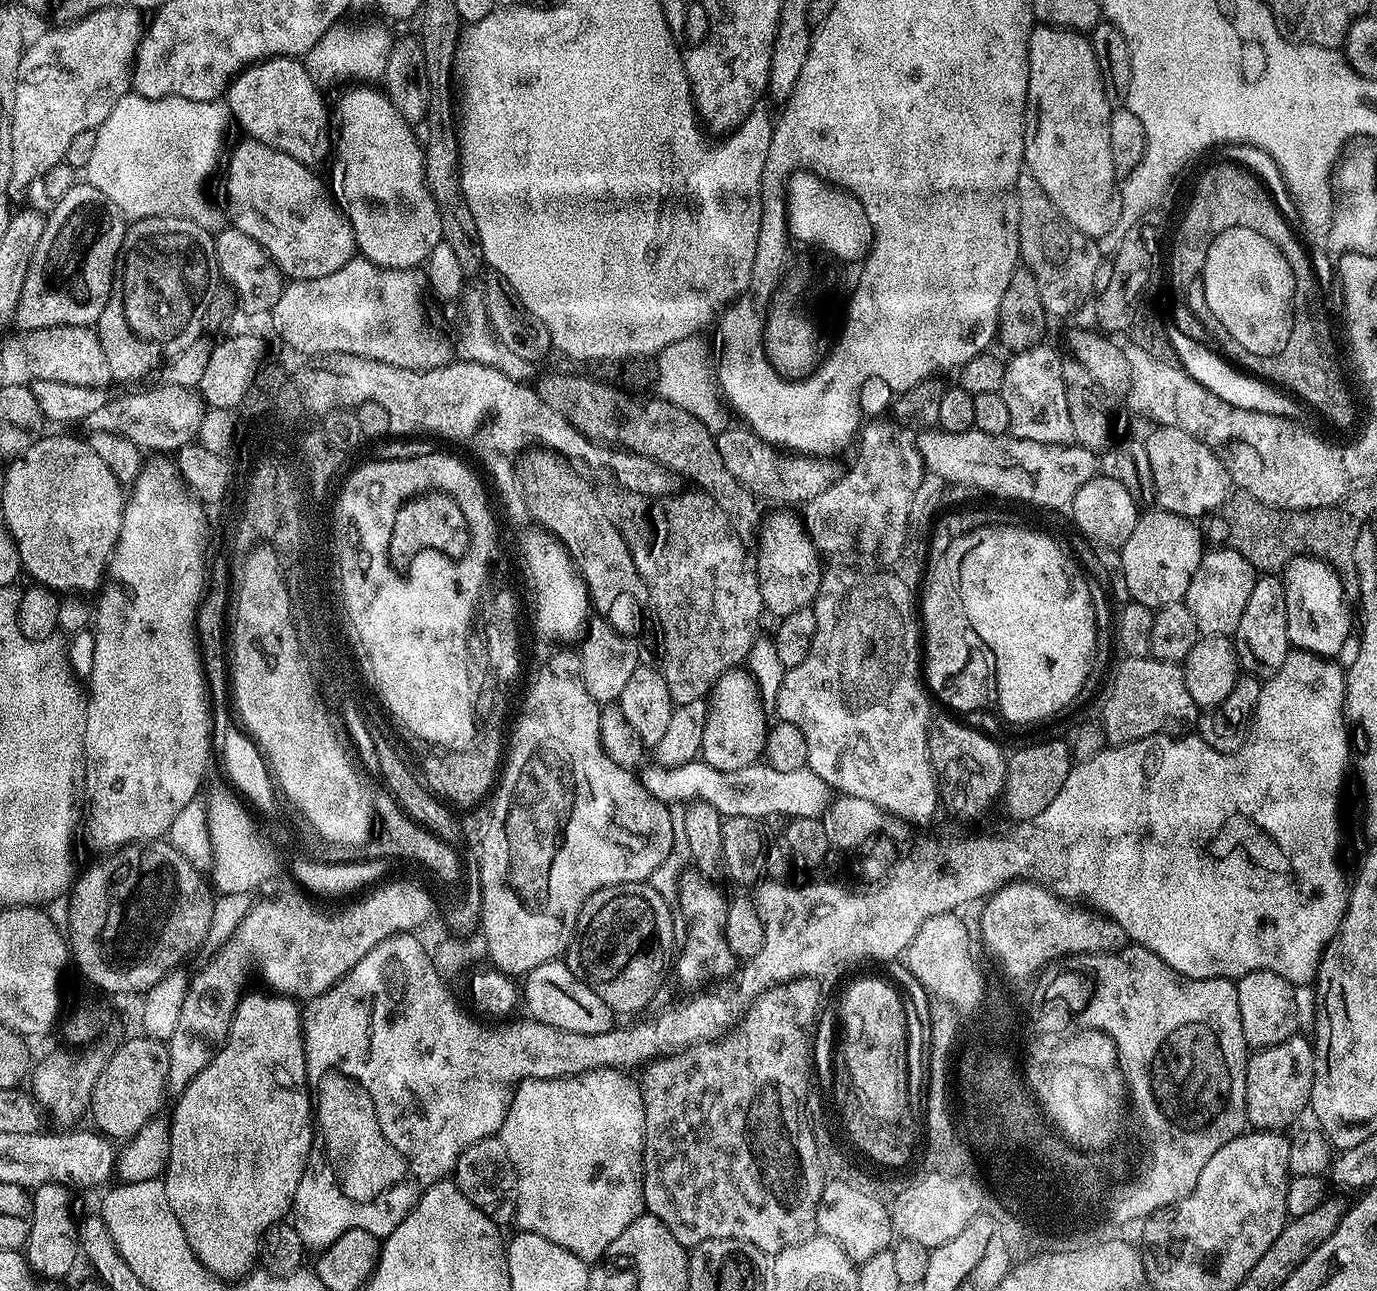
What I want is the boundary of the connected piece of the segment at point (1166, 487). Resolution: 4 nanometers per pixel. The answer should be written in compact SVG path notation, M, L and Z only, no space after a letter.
M1159 426L1143 437L1150 458L1150 474L1154 474L1156 504L1163 511L1189 518L1203 518L1228 499L1233 482L1222 462L1198 438L1174 426Z

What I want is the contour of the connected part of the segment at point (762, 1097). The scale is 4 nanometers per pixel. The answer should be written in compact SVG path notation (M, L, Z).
M808 978L785 980L768 989L766 998L756 998L752 1002L752 1009L741 1018L740 1025L738 1020L727 1034L711 1042L694 1044L683 1050L664 1054L664 1057L661 1055L643 1065L639 1073L641 1076L638 1076L646 1114L644 1206L651 1215L664 1223L666 1230L670 1230L674 1238L678 1238L685 1250L697 1248L707 1240L745 1240L758 1246L758 1250L766 1254L775 1254L806 1242L818 1232L816 1215L823 1190L820 1187L820 1164L816 1164L816 1148L812 1148L812 1136L808 1136L808 1127L803 1118L805 1071L808 1068Z

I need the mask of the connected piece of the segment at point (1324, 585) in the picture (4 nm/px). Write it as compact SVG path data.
M1297 556L1288 563L1282 573L1286 590L1286 626L1288 643L1293 649L1302 652L1313 652L1316 656L1336 658L1346 637L1354 632L1354 620L1348 617L1349 601L1344 598L1344 587L1338 574L1324 560L1314 556Z

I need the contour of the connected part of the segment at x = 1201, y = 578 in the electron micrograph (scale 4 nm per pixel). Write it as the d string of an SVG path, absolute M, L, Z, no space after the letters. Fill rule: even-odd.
M1209 547L1200 560L1198 570L1194 570L1194 578L1190 578L1190 590L1186 590L1183 603L1194 614L1194 622L1200 633L1206 636L1235 637L1238 630L1238 622L1242 619L1242 613L1246 611L1246 602L1250 599L1250 593L1254 591L1254 582L1258 578L1256 569L1238 554L1238 550L1229 548Z

